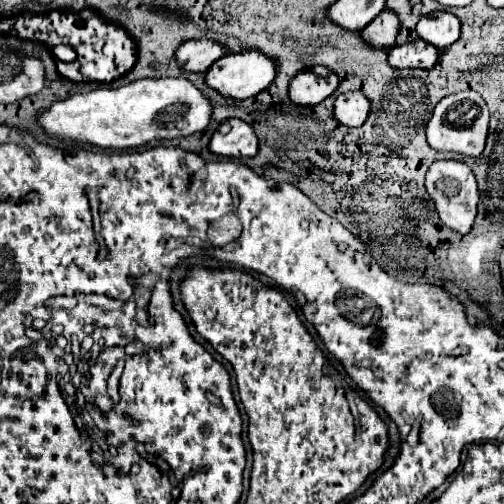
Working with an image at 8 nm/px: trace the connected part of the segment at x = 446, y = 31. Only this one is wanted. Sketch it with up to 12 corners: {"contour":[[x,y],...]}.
{"contour":[[448,11],[418,21],[416,33],[436,49],[460,37],[460,21]]}

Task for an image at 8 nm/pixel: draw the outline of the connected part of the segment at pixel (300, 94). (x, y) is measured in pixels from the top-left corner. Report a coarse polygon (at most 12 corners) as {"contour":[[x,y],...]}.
{"contour":[[326,67],[296,73],[288,95],[318,105],[338,87]]}

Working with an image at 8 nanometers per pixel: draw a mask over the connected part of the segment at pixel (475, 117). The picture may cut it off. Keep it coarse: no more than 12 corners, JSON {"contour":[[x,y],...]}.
{"contour":[[476,91],[444,97],[426,125],[436,151],[478,157],[488,107]]}

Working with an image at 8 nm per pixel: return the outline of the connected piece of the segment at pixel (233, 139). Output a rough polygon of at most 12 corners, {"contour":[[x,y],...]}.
{"contour":[[224,119],[208,149],[254,157],[258,139],[248,123]]}

